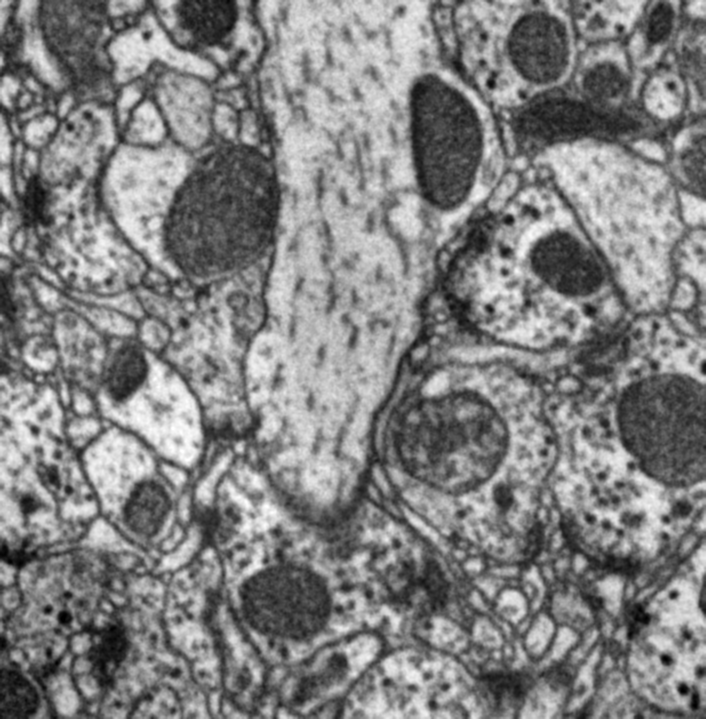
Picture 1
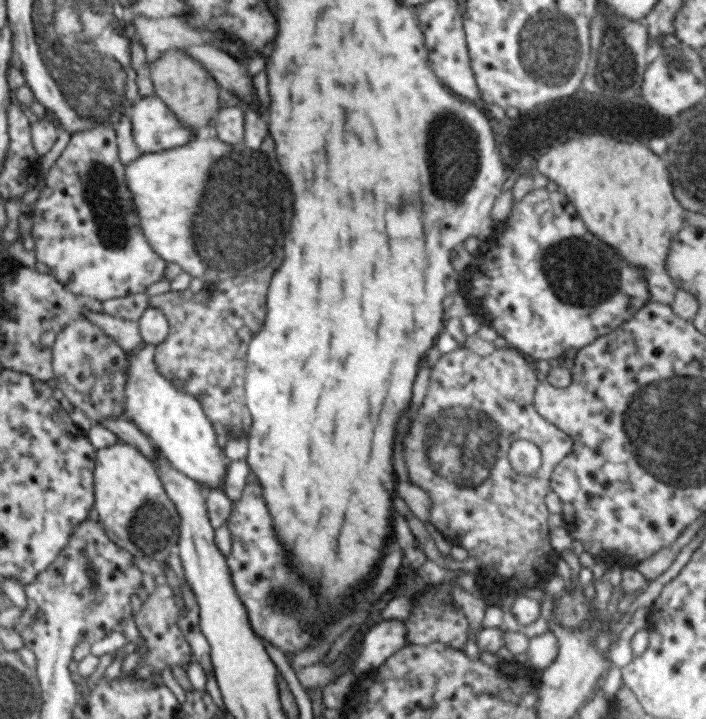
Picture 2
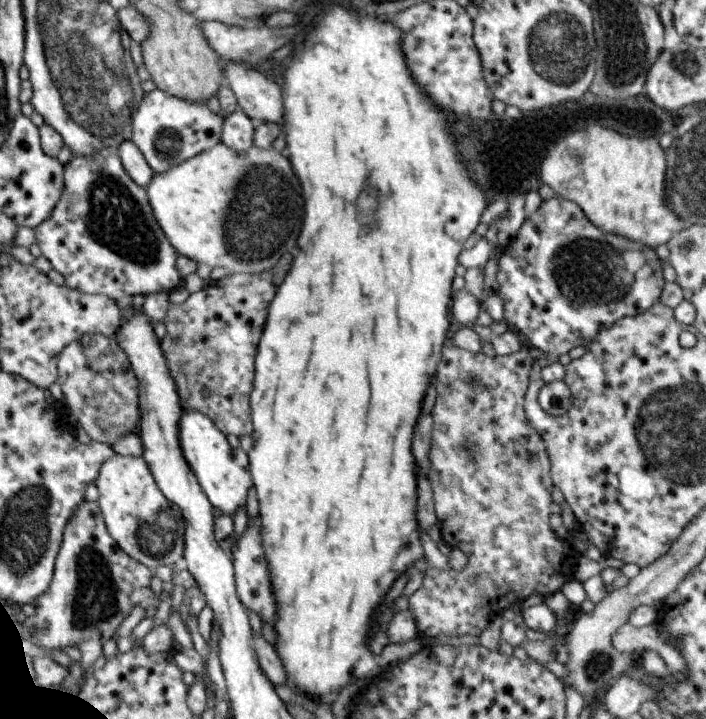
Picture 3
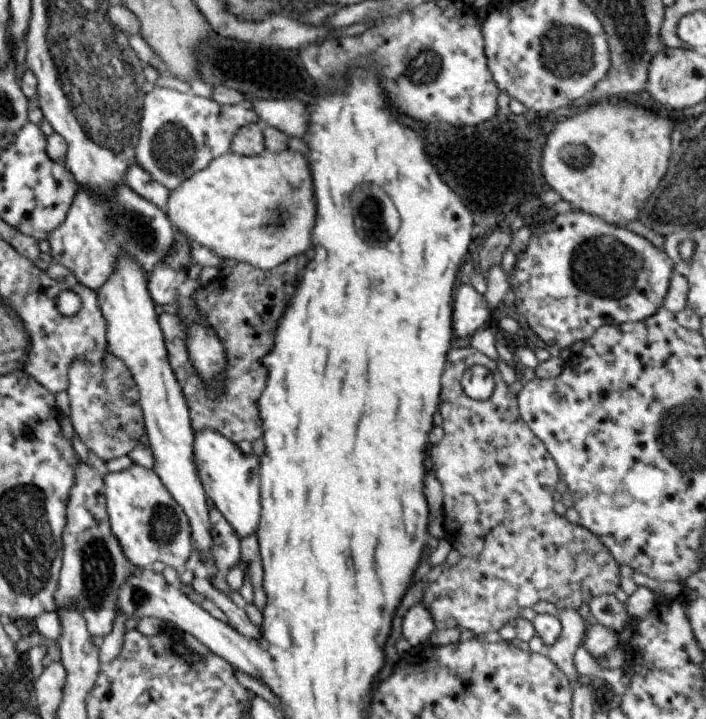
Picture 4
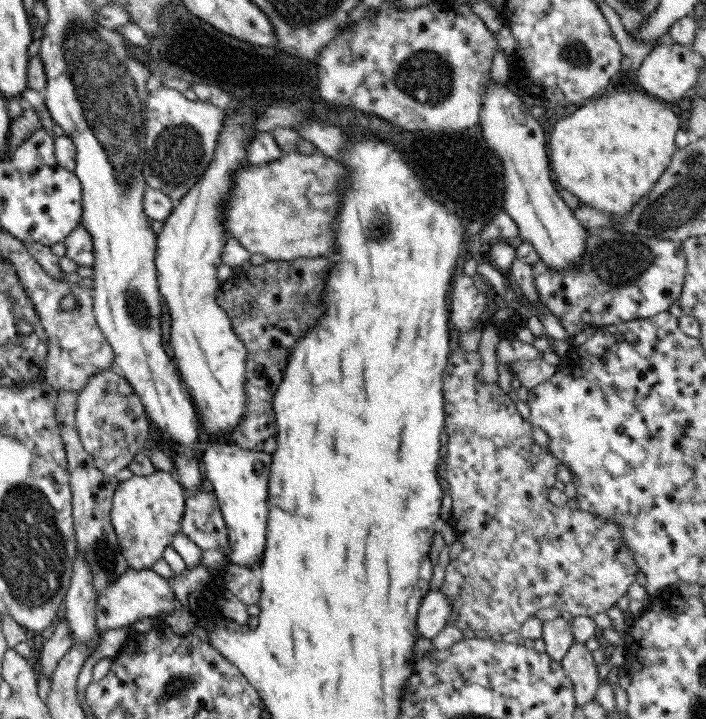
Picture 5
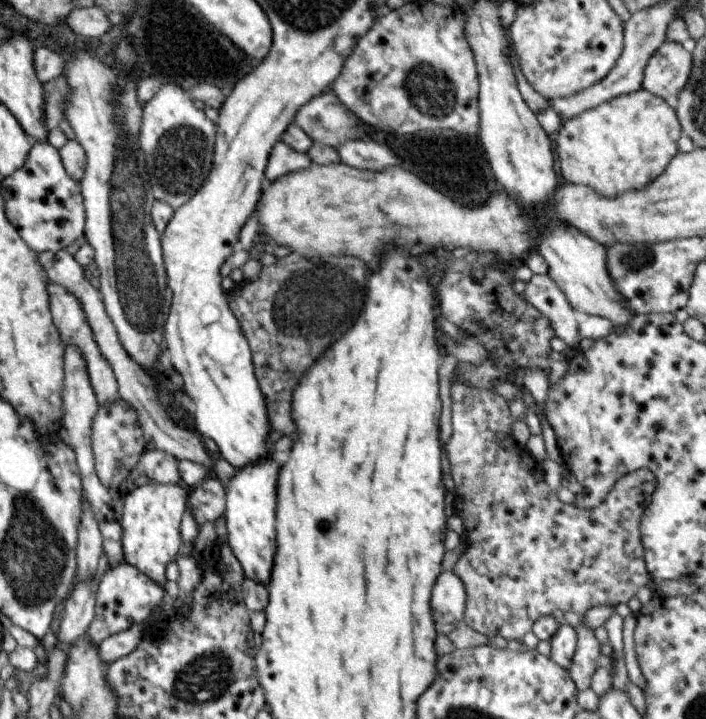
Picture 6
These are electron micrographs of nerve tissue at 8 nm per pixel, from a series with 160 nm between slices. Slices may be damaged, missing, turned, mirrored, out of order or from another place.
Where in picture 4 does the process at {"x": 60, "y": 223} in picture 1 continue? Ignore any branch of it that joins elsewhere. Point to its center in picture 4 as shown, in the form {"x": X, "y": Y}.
{"x": 100, "y": 228}

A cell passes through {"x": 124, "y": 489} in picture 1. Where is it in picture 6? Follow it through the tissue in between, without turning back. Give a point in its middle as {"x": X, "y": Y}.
{"x": 151, "y": 518}

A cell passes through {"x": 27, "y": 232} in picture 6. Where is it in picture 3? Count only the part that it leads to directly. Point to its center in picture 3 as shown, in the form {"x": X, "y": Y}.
{"x": 26, "y": 184}

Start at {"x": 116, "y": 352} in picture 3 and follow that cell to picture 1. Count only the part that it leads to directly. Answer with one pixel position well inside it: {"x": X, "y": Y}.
{"x": 82, "y": 351}

